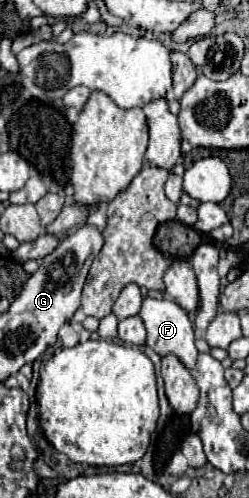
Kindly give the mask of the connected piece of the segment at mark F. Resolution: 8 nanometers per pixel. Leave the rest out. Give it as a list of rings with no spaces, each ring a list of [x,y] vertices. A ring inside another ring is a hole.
[[[145,297],[141,311],[139,311],[145,329],[147,329],[147,345],[159,353],[159,355],[167,355],[167,353],[175,353],[185,367],[193,367],[197,361],[197,349],[195,349],[195,337],[193,337],[193,325],[191,325],[191,317],[189,313],[177,305],[173,299],[153,299],[153,297]]]

